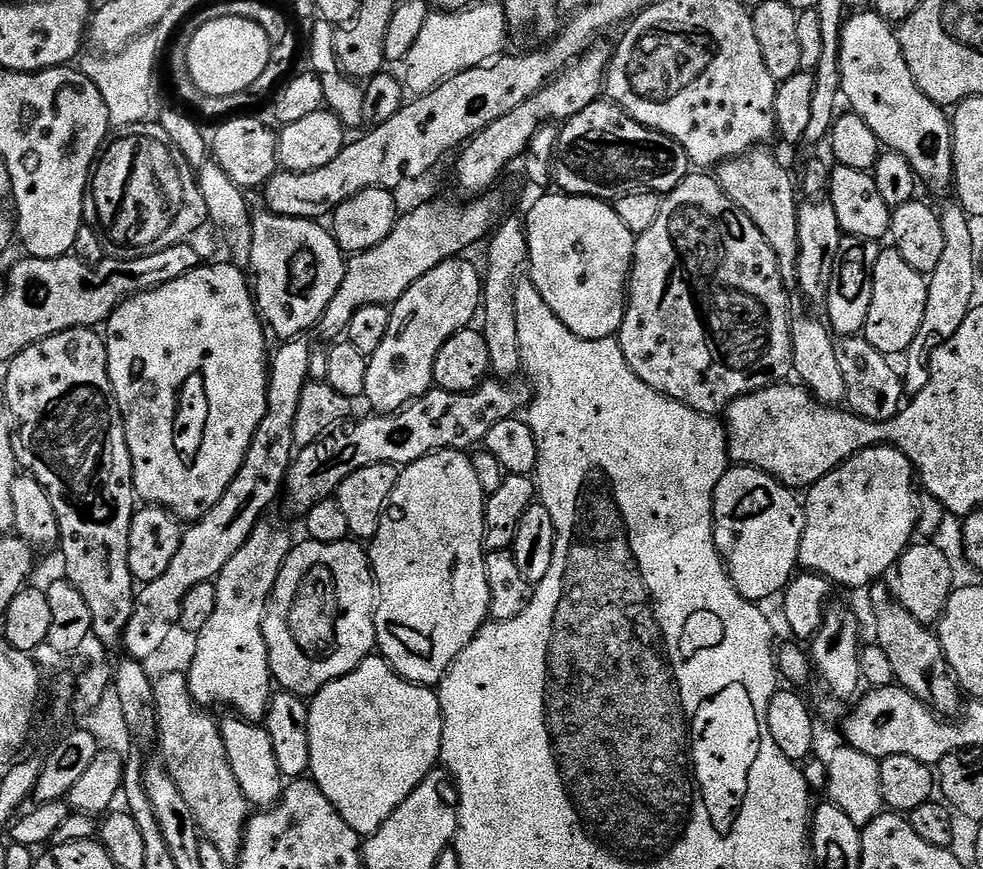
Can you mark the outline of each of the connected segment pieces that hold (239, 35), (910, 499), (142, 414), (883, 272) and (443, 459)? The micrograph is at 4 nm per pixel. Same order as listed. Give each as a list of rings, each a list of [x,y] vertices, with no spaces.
[[[214,18],[191,33],[190,39],[186,44],[186,71],[194,86],[207,96],[249,91],[252,84],[262,78],[262,70],[266,70],[270,62],[270,38],[266,30],[262,30],[258,22],[250,22],[250,18]]]
[[[877,444],[862,450],[845,464],[839,464],[834,471],[807,489],[803,505],[804,533],[800,543],[799,567],[826,577],[836,586],[841,584],[844,588],[867,589],[895,569],[900,555],[917,535],[916,523],[920,513],[918,480],[908,455],[891,444]]]
[[[205,262],[200,267],[190,270],[190,274],[182,274],[182,278],[174,278],[174,282],[166,282],[166,286],[158,286],[149,292],[131,296],[114,310],[114,314],[106,322],[106,343],[108,345],[108,373],[120,413],[124,419],[126,442],[132,459],[132,477],[136,487],[136,495],[145,505],[165,508],[173,516],[184,522],[195,522],[205,514],[226,494],[230,482],[234,482],[234,474],[242,466],[246,458],[246,450],[250,450],[250,442],[262,422],[262,414],[266,414],[268,405],[268,365],[270,363],[270,347],[266,335],[266,325],[262,319],[249,277],[244,277],[245,269],[231,262],[211,264]]]
[[[891,246],[881,251],[878,266],[874,266],[872,273],[874,274],[874,294],[870,298],[870,314],[864,323],[863,338],[866,342],[870,342],[870,346],[874,346],[874,350],[878,350],[884,356],[903,357],[922,327],[922,320],[926,313],[929,281],[925,273],[914,270],[914,266],[910,266],[910,262],[906,262],[906,258],[902,258],[902,254],[898,254],[898,250]]]
[[[441,450],[431,452],[420,460],[407,465],[401,471],[398,482],[388,499],[388,507],[384,510],[384,516],[375,536],[370,541],[370,559],[372,561],[372,575],[376,578],[376,590],[378,599],[376,602],[376,648],[379,655],[383,656],[403,680],[409,680],[415,684],[436,686],[442,677],[448,672],[448,668],[470,646],[472,639],[479,634],[481,628],[489,623],[488,607],[490,606],[490,582],[486,582],[486,562],[484,557],[484,505],[486,497],[482,485],[478,483],[478,477],[474,474],[474,466],[471,459],[460,450]]]

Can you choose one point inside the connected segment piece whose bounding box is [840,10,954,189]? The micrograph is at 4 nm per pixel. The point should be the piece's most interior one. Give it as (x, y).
(875, 79)

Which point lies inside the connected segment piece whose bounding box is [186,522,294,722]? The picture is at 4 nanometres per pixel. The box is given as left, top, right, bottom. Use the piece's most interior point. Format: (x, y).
(230, 666)

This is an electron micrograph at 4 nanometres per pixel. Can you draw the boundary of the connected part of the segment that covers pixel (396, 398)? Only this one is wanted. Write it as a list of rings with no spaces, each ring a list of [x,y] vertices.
[[[453,258],[434,266],[390,308],[390,330],[382,346],[374,350],[366,370],[363,399],[373,404],[377,413],[396,412],[411,400],[432,391],[434,358],[456,332],[469,327],[482,308],[482,272],[468,258]]]

